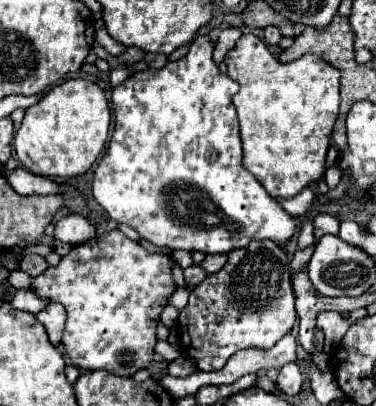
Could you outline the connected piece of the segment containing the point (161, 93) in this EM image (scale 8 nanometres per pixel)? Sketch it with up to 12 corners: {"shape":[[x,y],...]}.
{"shape":[[199,33],[113,89],[93,197],[157,247],[287,243]]}

